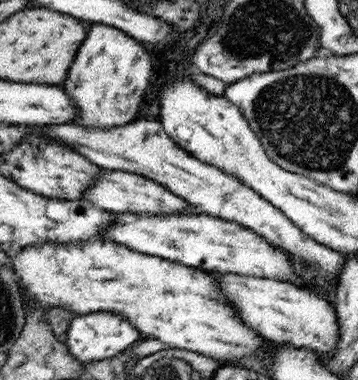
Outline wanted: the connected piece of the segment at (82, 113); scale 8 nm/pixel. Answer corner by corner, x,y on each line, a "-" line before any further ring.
89,23
88,28
91,29
88,41
84,41
84,49
76,53
76,65
72,65
68,81
64,81
68,97
79,107
71,123
88,130
110,130
130,124
138,107
142,107
142,95
150,85
150,55
136,38
115,26

